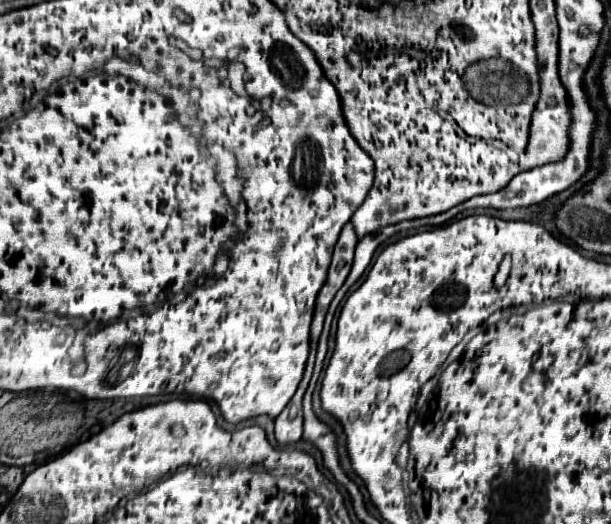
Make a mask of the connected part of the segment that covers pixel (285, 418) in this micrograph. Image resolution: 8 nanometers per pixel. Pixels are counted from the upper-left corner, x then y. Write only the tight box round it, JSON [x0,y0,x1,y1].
[275,357,313,445]

